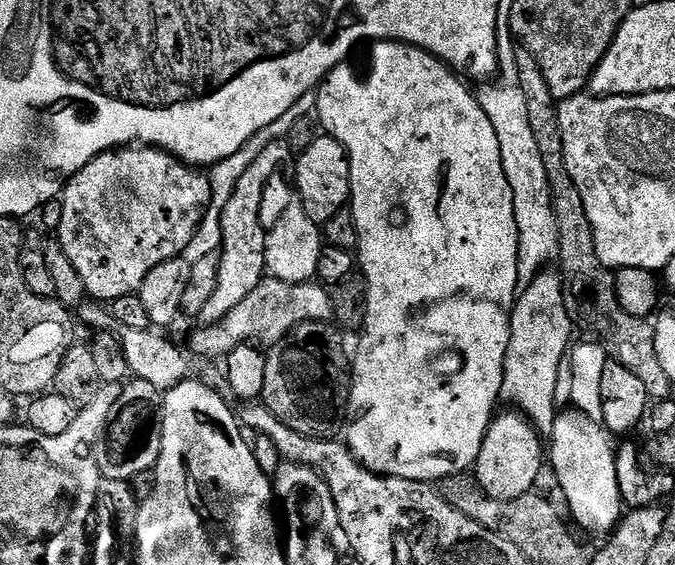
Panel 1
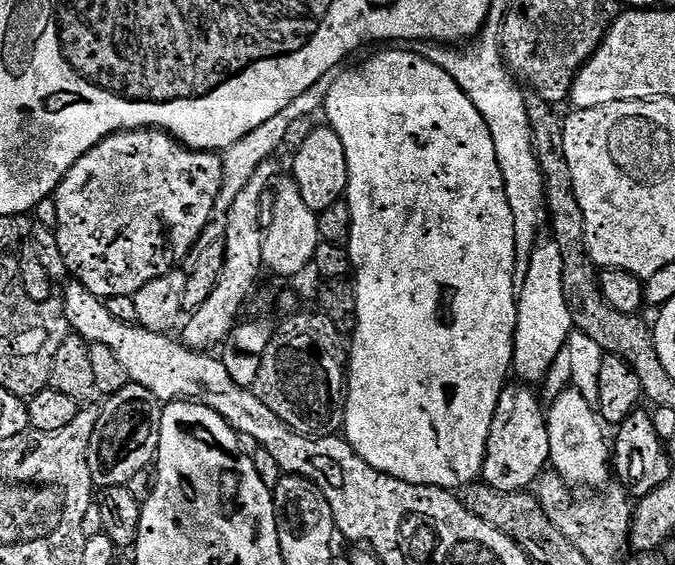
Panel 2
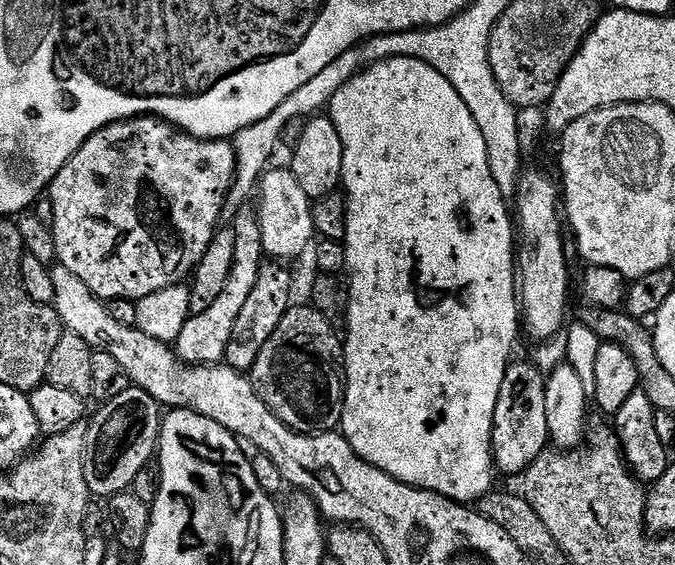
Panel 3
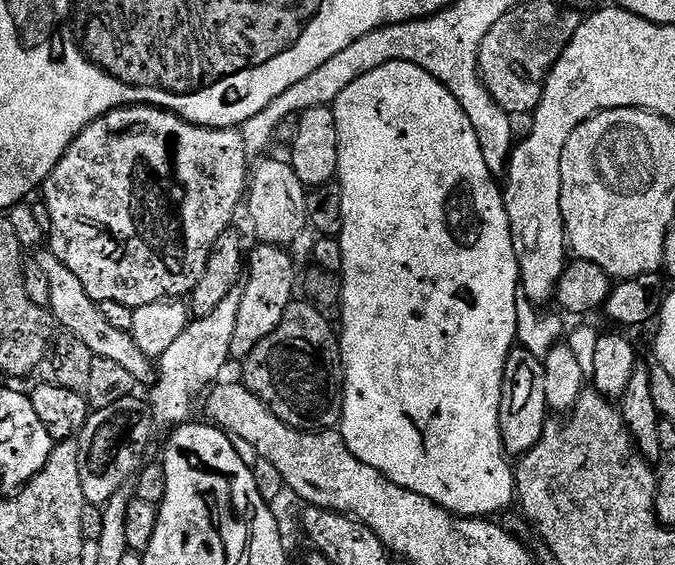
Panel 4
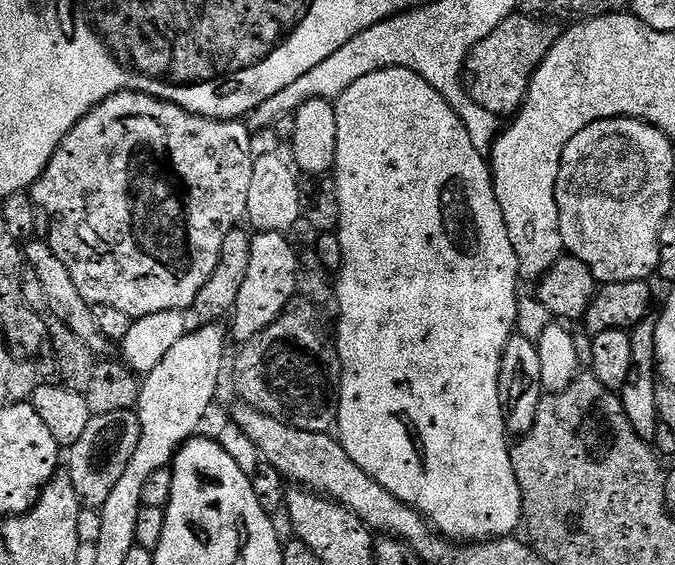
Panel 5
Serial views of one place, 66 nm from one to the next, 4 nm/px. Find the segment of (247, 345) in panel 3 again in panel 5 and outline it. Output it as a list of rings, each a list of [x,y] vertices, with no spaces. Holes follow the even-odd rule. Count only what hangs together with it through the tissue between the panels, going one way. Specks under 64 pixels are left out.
[[[256,232],[250,246],[250,267],[246,269],[246,282],[238,293],[238,302],[232,307],[230,336],[243,346],[253,340],[266,326],[270,326],[284,313],[284,308],[297,295],[297,249],[292,249],[289,237],[283,232]]]

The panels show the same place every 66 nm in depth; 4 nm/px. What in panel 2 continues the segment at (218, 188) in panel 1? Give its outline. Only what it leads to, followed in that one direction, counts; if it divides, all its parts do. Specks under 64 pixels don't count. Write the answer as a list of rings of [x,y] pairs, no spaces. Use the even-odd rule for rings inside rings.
[[[326,75],[318,82],[314,82],[314,86],[310,86],[310,90],[306,90],[306,94],[294,98],[294,102],[290,102],[290,106],[286,106],[286,110],[281,110],[277,116],[270,118],[270,122],[262,122],[262,126],[258,126],[258,130],[250,130],[250,134],[246,134],[246,138],[238,138],[238,142],[234,142],[234,146],[223,149],[224,178],[220,182],[218,198],[214,202],[210,222],[202,230],[200,237],[196,239],[197,249],[205,248],[224,239],[226,218],[230,214],[230,206],[234,206],[234,201],[238,198],[239,191],[246,186],[246,182],[250,182],[250,178],[254,178],[254,170],[258,170],[258,166],[271,161],[272,155],[276,151],[281,151],[286,128],[290,122],[297,121],[298,118],[315,117],[323,109],[324,99],[330,90],[332,81],[333,77]]]

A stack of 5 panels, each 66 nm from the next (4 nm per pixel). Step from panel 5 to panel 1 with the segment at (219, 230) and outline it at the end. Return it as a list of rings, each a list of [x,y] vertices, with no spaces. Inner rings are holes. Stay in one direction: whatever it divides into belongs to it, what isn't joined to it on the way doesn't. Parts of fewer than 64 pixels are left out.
[[[121,146],[96,156],[80,172],[68,179],[59,197],[60,233],[58,239],[66,258],[78,270],[85,293],[93,301],[111,302],[114,298],[139,293],[142,282],[154,266],[175,260],[183,253],[189,236],[207,205],[208,177],[183,160],[151,146]]]

